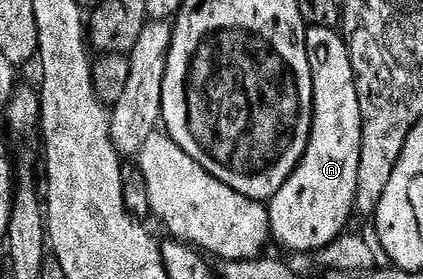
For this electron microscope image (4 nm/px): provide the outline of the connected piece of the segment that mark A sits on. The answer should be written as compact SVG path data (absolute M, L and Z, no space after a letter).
M309 27L306 34L306 50L312 71L312 133L304 156L296 171L267 201L268 227L273 241L292 252L315 254L334 242L349 227L348 219L354 216L356 187L358 186L358 158L362 146L362 110L358 102L356 75L350 62L348 43L335 28Z

